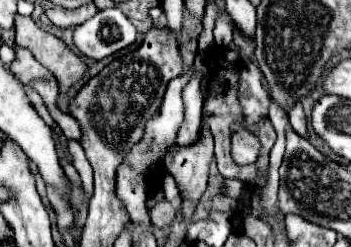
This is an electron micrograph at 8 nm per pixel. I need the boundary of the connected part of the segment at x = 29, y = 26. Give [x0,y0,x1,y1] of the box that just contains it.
[16,16,88,94]

